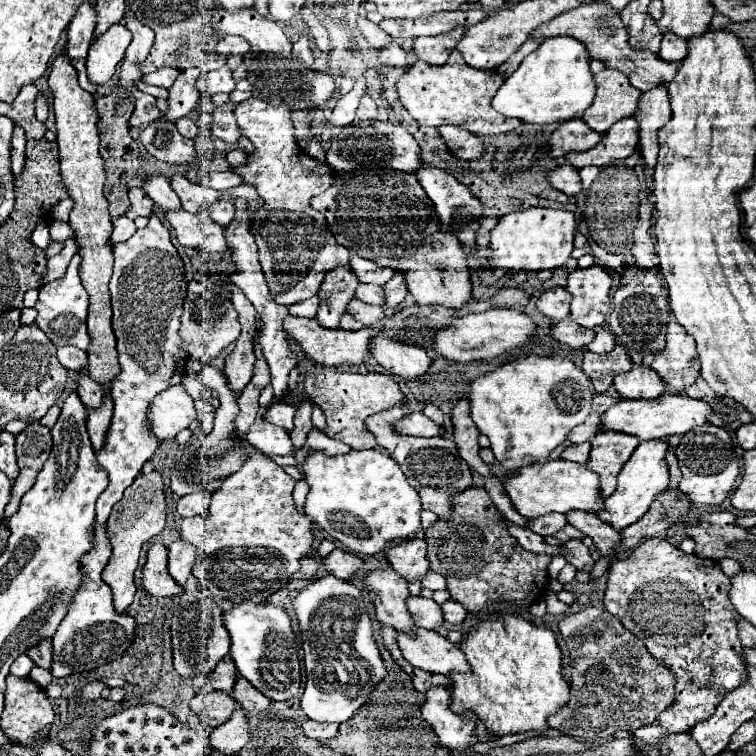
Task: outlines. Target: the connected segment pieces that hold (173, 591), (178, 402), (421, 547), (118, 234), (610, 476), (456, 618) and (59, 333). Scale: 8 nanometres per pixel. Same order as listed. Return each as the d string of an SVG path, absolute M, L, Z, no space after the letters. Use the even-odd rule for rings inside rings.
M154 543L146 553L146 565L142 567L142 587L154 597L174 597L182 589L168 577L168 551L164 545Z
M168 387L148 407L148 431L158 441L174 439L178 431L186 429L196 419L194 399L180 387Z
M414 537L412 541L404 541L396 547L386 549L386 559L400 573L410 589L410 595L420 595L422 589L422 577L428 571L426 561L426 541L420 537Z
M122 215L122 217L116 217L116 219L114 219L114 231L112 231L110 241L112 241L112 243L128 241L134 233L136 233L136 225L134 225L134 221L128 219L126 215Z
M604 431L592 439L592 451L586 467L600 477L600 493L608 497L616 489L616 475L640 445L638 437Z
M448 599L446 603L442 603L440 609L442 609L442 613L444 613L444 621L448 621L450 625L462 623L464 617L466 617L466 609L464 609L460 603L452 601L452 599Z
M74 255L64 277L60 277L60 279L48 283L48 285L42 285L38 289L40 295L38 295L38 301L36 301L36 311L38 311L36 325L46 333L46 337L56 347L72 345L72 347L78 347L78 349L84 349L86 351L88 349L88 333L86 333L88 293L86 293L86 289L80 283L78 263L80 263L80 257Z

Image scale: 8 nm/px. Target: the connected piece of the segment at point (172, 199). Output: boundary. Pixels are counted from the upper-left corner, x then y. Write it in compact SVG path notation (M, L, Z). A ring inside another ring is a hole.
M150 175L144 179L142 189L146 195L160 207L160 209L180 209L180 199L176 197L174 189L170 187L164 175Z

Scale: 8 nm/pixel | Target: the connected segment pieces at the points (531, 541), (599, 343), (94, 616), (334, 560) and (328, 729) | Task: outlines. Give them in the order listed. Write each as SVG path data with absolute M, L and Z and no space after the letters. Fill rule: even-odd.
M504 519L510 535L526 549L526 551L532 551L532 553L548 553L548 555L556 555L556 553L562 553L560 547L554 547L554 545L546 545L544 539L536 533L532 533L530 529L520 529L520 525L514 525L510 523L508 519Z
M598 329L596 331L596 335L594 335L594 339L588 343L588 349L592 351L592 353L600 353L600 355L604 355L604 353L610 353L610 349L614 347L616 343L614 343L614 337L612 337L612 333L608 331L608 329Z
M94 523L92 535L96 537L94 547L80 557L80 571L84 581L80 583L76 595L72 597L72 603L68 605L68 613L60 623L60 629L56 629L52 637L50 673L54 679L96 669L120 657L132 645L134 639L134 617L124 613L116 615L116 611L112 609L112 591L108 589L108 585L104 585L104 581L100 581L100 569L104 569L110 557L106 531L102 525Z
M334 549L330 555L326 555L324 559L320 559L320 563L324 565L324 569L338 577L338 579L350 579L362 565L364 561L358 559L356 555L342 551L342 549Z
M304 721L302 723L302 731L306 737L312 737L312 739L332 739L336 733L338 733L338 725L336 723L318 723L318 721Z

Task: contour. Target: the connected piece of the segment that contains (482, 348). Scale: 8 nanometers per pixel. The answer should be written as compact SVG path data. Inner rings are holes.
M498 307L498 309L480 311L480 313L468 313L464 317L454 317L448 327L434 333L432 349L438 355L458 363L476 361L476 359L494 359L514 347L528 343L532 339L532 333L534 333L534 323L528 315L524 315L518 309Z

